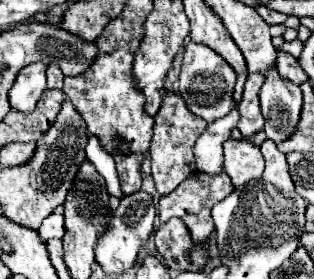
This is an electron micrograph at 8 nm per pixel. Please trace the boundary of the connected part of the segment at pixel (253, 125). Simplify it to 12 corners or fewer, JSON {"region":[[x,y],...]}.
{"region":[[248,74],[238,130],[250,138],[264,126],[258,102],[265,76]]}

